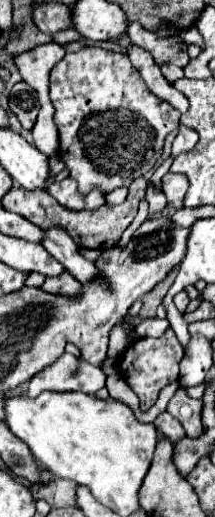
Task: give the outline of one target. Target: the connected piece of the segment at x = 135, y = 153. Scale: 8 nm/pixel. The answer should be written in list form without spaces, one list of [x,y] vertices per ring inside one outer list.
[[[82,47],[76,53],[66,53],[66,57],[52,67],[50,99],[56,107],[54,123],[60,133],[58,155],[66,163],[70,177],[78,181],[80,193],[88,193],[92,187],[110,193],[116,187],[128,187],[136,177],[144,177],[160,159],[166,135],[180,125],[180,111],[148,91],[138,69],[126,55],[100,47]]]

